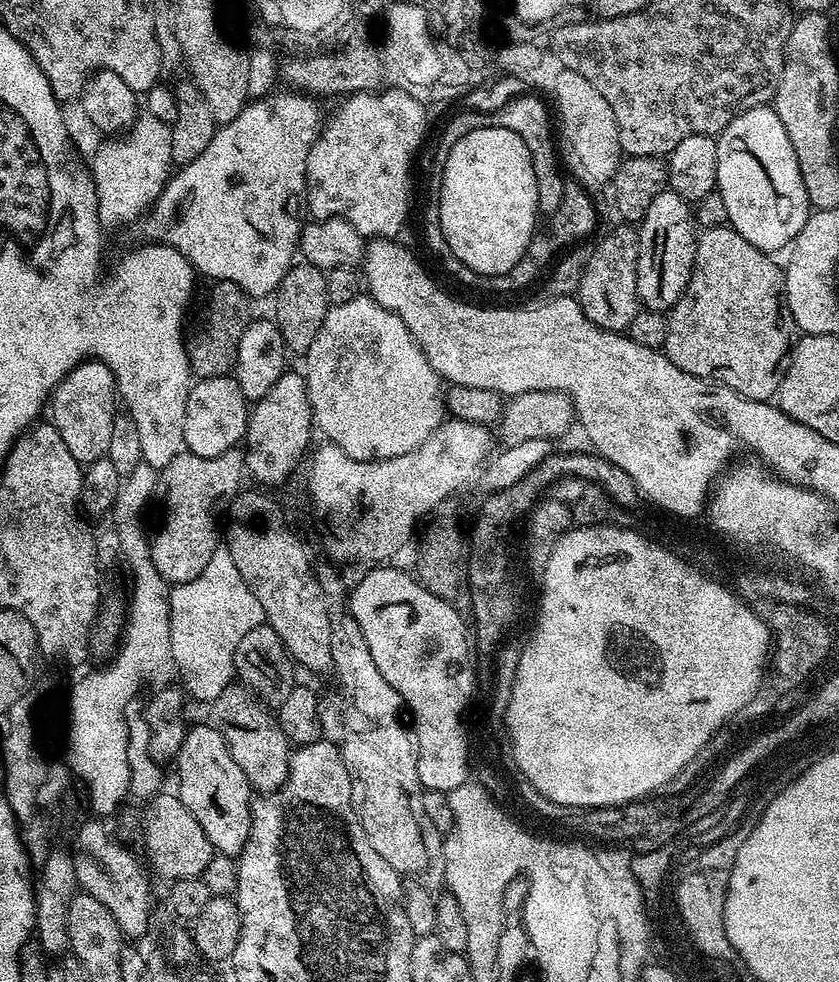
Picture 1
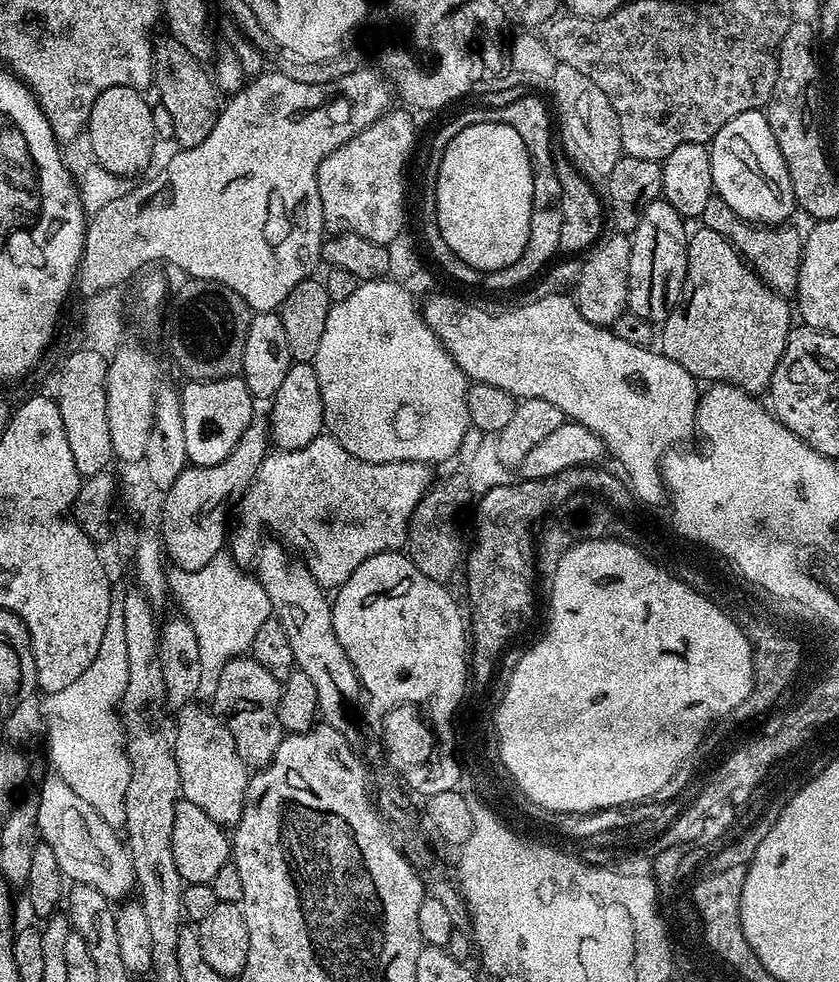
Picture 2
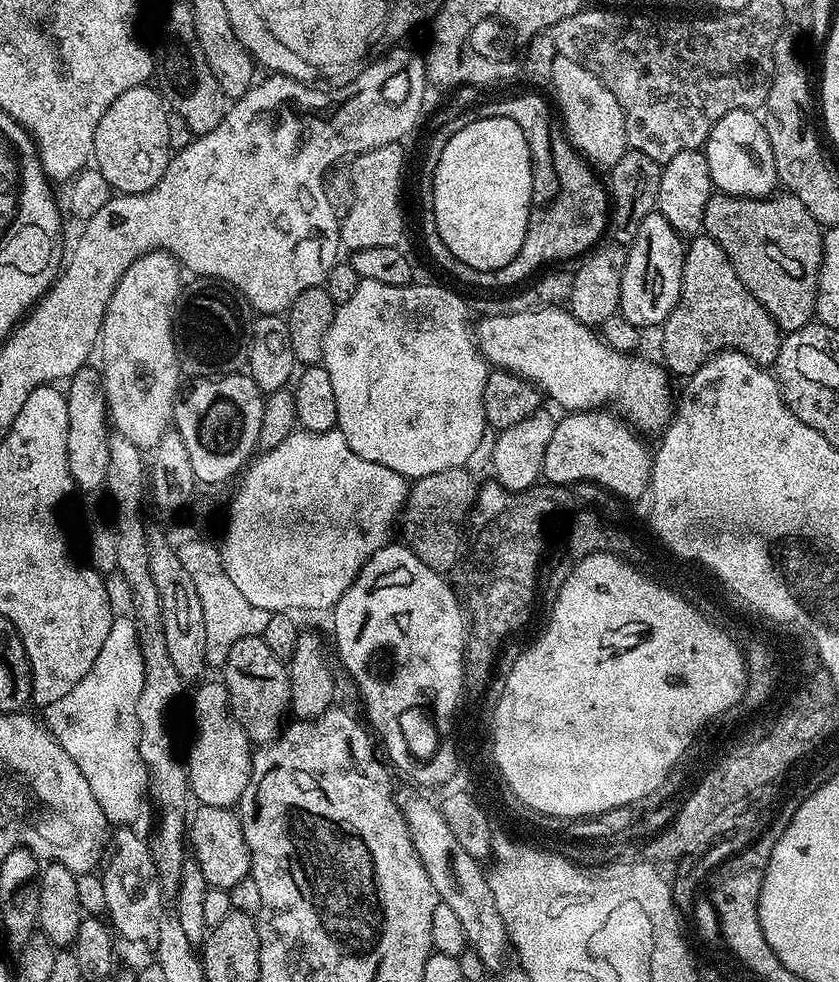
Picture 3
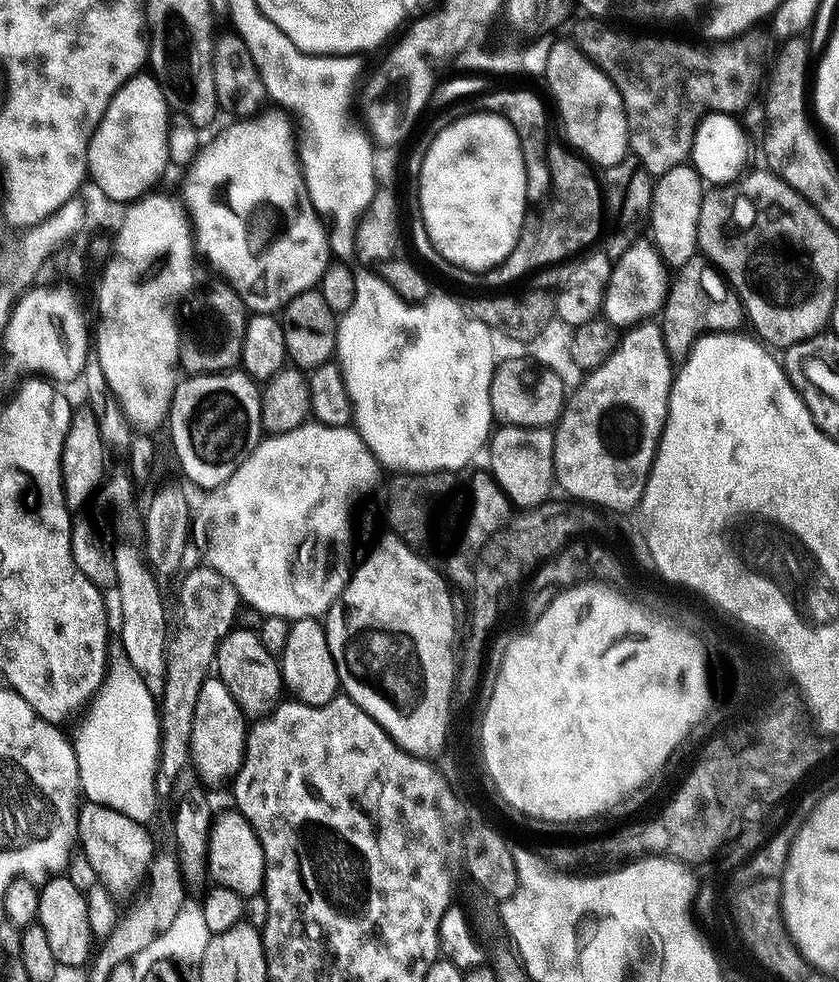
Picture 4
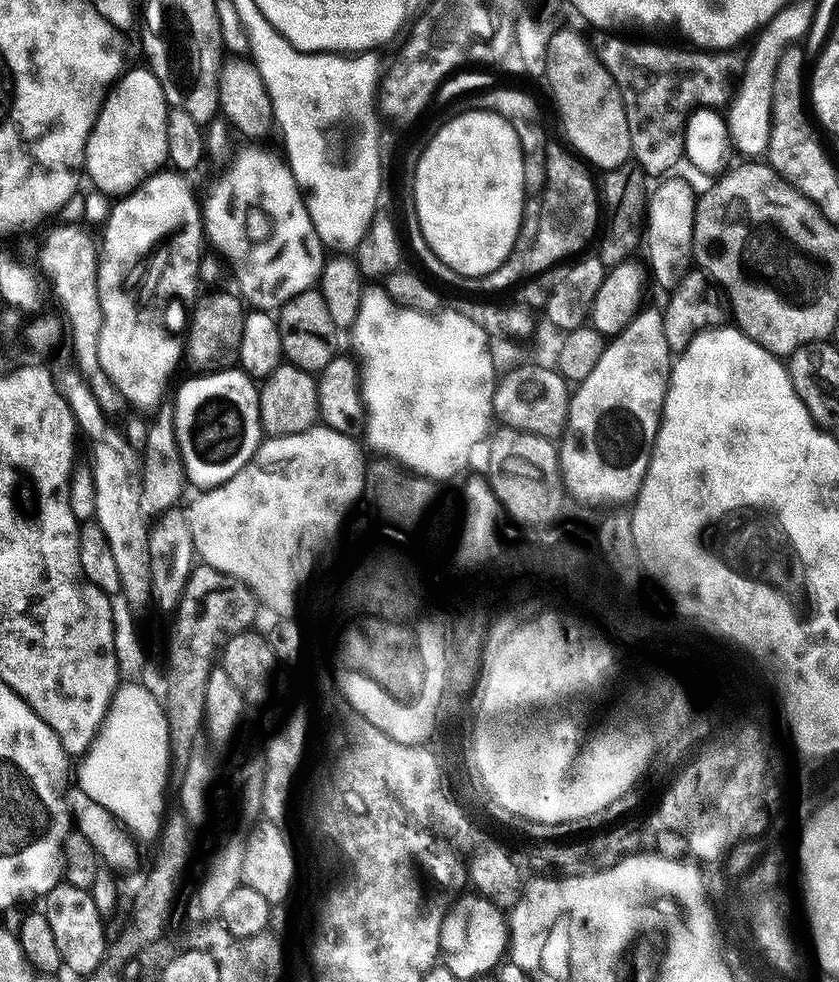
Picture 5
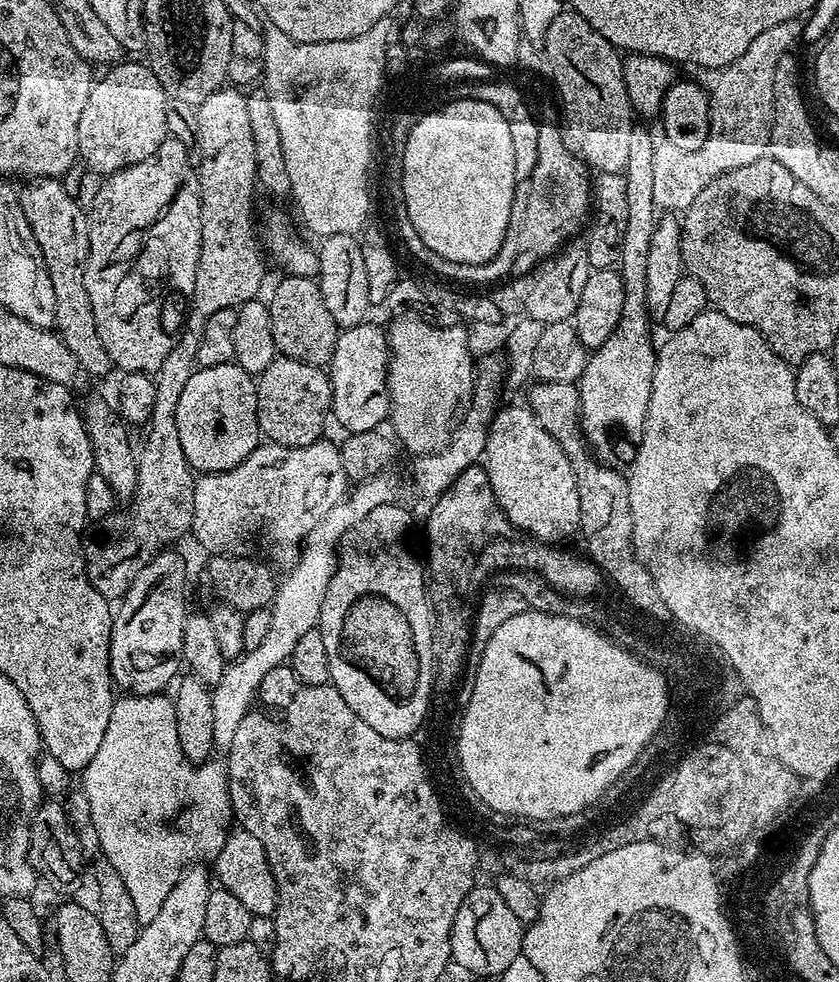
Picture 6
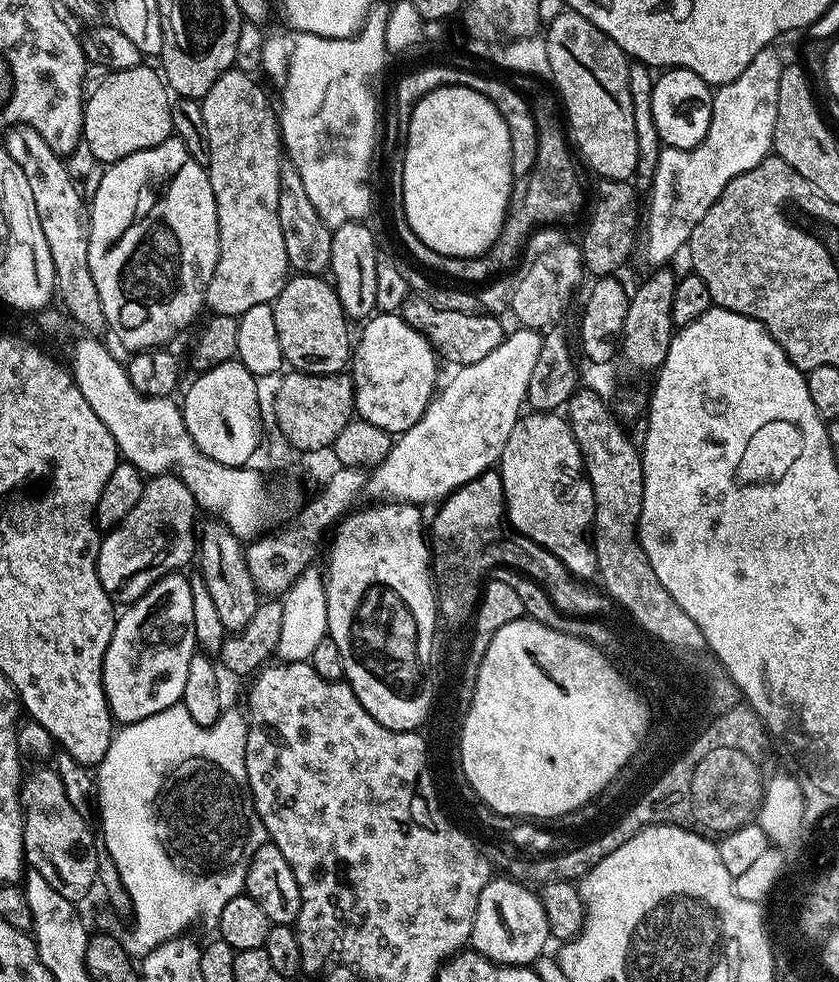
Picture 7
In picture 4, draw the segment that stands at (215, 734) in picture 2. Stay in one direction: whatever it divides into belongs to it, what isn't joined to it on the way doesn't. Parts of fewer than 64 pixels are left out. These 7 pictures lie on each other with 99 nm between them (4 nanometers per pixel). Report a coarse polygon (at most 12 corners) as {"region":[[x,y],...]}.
{"region":[[219,678],[198,691],[189,754],[201,785],[244,761],[244,711]]}

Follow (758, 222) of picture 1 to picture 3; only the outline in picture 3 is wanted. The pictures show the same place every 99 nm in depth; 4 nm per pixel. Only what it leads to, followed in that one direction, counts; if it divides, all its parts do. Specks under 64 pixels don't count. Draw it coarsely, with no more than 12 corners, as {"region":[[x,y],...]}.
{"region":[[734,110],[702,151],[726,195],[767,198],[778,181],[755,111]]}

